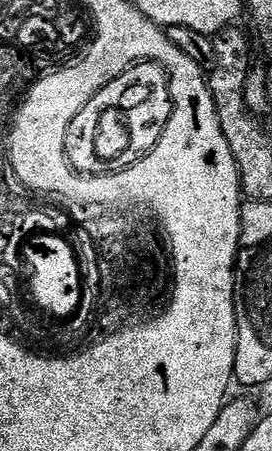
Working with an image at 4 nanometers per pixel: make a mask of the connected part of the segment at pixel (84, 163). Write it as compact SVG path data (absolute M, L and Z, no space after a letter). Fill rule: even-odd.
M146 61L127 68L109 85L103 86L86 103L81 113L69 123L65 135L65 151L70 165L78 174L104 175L131 167L155 147L164 132L165 125L171 122L172 103L170 82L166 71L159 64Z

